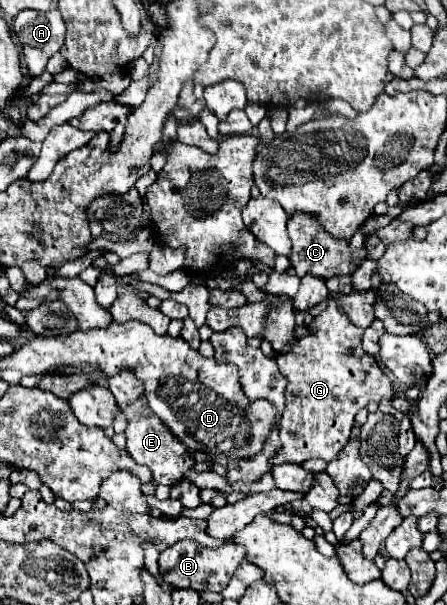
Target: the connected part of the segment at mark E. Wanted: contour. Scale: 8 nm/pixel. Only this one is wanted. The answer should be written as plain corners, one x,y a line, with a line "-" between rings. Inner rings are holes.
122,369
116,377
108,379
108,389
116,397
120,411
128,419
128,427
126,427
126,451
128,451
128,455
138,465
146,465
150,469
154,483
160,483
160,485
178,483
184,477
184,473
194,467
196,461
194,461
192,453
188,453
186,447
172,435
168,425
164,421
160,421
160,417
156,417
156,413
148,407
142,381
136,379
132,369

